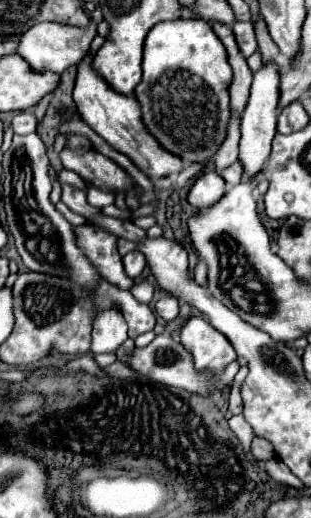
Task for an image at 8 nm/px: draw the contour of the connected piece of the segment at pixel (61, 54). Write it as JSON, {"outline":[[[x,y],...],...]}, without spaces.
{"outline":[[[93,21],[87,27],[71,27],[71,25],[61,25],[61,23],[37,23],[27,33],[23,33],[17,53],[23,55],[27,63],[31,63],[31,69],[55,71],[61,75],[67,67],[77,65],[83,59],[83,55],[87,55],[89,45],[95,35],[97,35],[97,23]]]}

